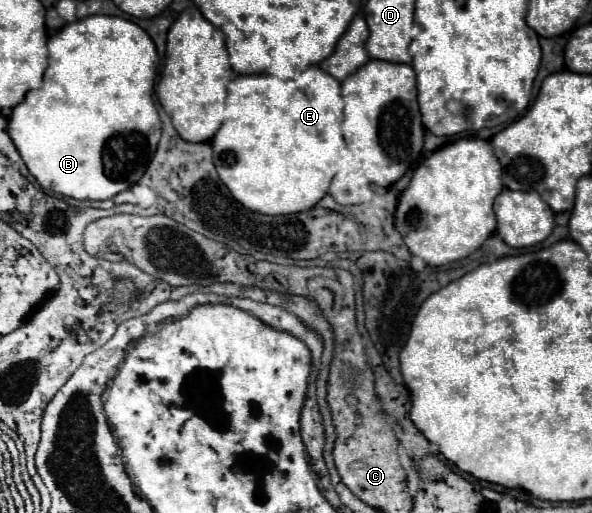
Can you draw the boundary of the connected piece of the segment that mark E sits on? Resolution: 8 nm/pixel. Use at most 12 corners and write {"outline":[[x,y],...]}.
{"outline":[[236,75],[214,165],[232,197],[294,215],[348,157],[342,81]]}

